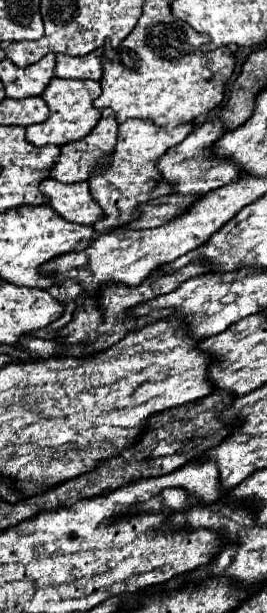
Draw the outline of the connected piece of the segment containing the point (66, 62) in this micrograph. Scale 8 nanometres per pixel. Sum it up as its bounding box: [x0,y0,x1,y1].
[56,49,102,79]

